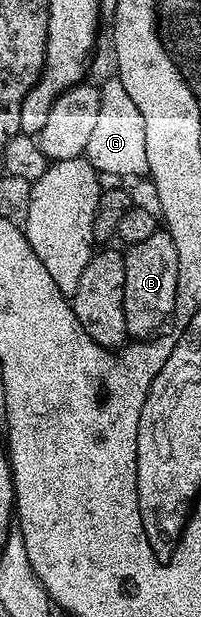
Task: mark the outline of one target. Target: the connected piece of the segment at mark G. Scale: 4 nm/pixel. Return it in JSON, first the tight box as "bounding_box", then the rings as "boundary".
{"bounding_box":[84,78,148,178],"boundary":[[[109,78],[106,84],[100,85],[99,118],[91,134],[91,142],[87,142],[84,157],[98,172],[108,170],[110,174],[119,174],[122,178],[141,178],[148,173],[147,166],[147,130],[143,130],[143,114],[139,114],[135,102],[131,102],[131,94],[123,90],[123,82]]]}

